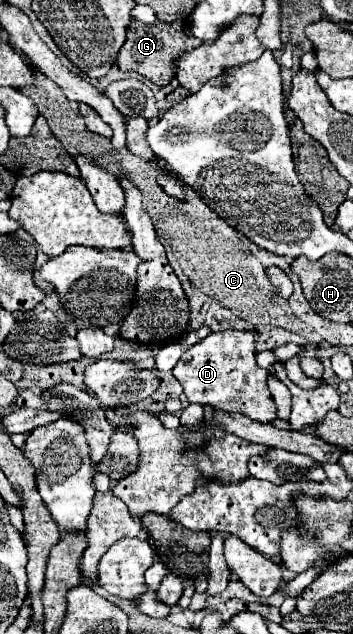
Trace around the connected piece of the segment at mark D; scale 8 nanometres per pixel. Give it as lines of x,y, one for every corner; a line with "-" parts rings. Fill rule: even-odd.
248,331
210,333
202,343
196,343
182,353
174,375
184,387
184,395
190,404
210,405
224,412
242,413
262,423
272,423
278,417
274,399
266,385
268,371
256,365
254,337

